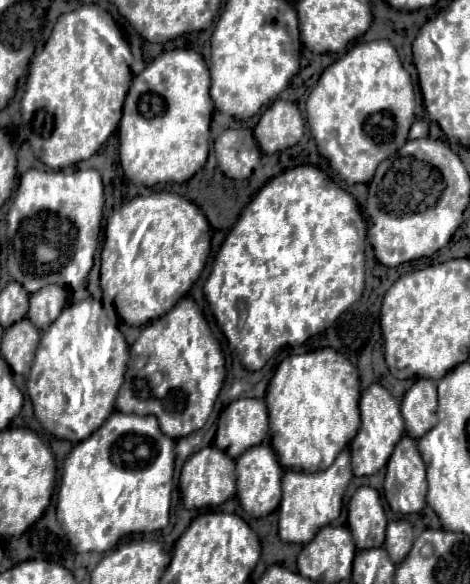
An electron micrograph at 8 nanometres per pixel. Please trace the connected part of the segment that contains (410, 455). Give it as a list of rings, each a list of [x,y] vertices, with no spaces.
[[[404,436],[386,466],[384,494],[394,512],[412,514],[426,506],[426,466],[418,454],[416,440]]]

